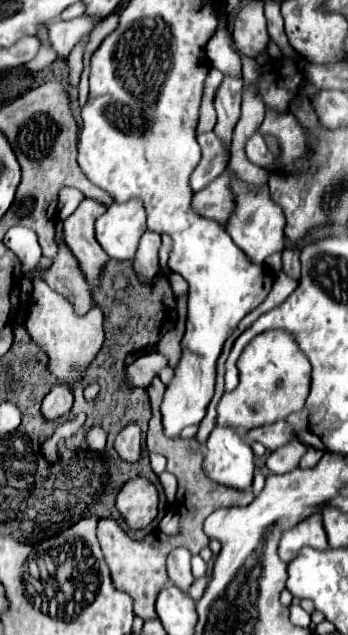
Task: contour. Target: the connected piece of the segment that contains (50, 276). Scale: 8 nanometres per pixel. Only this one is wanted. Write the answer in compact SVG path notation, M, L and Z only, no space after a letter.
M57 223L57 243L59 253L53 257L53 265L41 273L45 283L59 295L63 295L71 305L75 315L85 315L93 303L91 303L91 289L81 277L81 271L77 269L77 261L73 261L73 255L69 249L65 249L65 243L61 241L61 223Z

